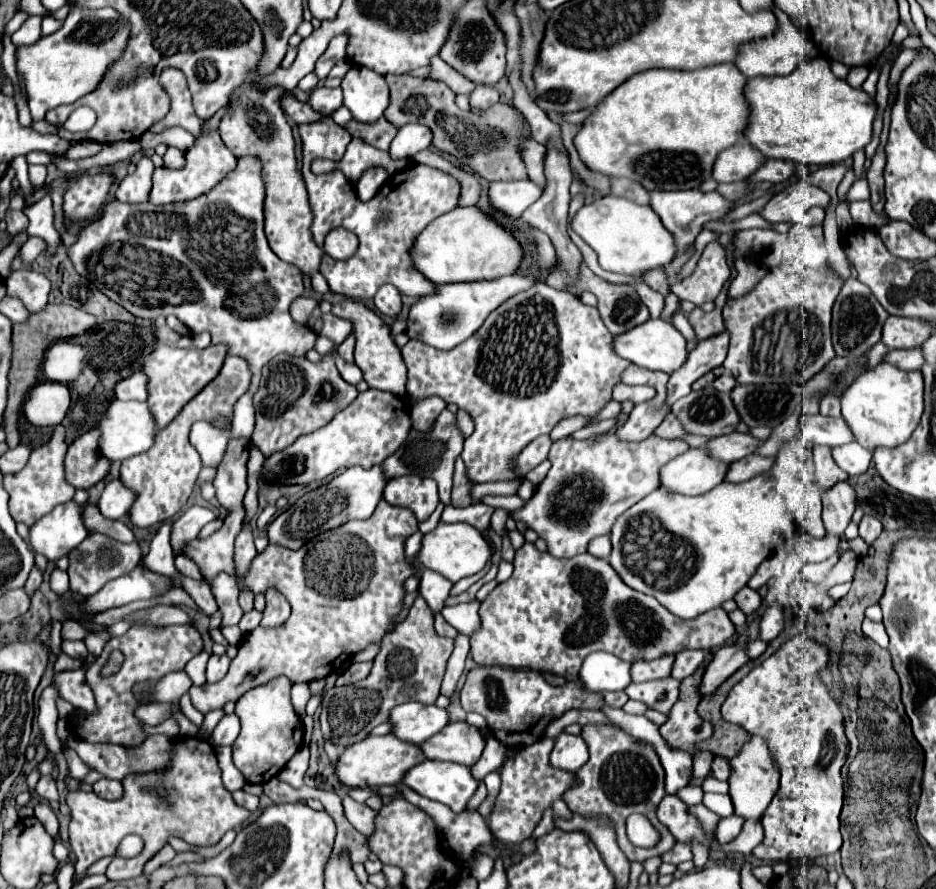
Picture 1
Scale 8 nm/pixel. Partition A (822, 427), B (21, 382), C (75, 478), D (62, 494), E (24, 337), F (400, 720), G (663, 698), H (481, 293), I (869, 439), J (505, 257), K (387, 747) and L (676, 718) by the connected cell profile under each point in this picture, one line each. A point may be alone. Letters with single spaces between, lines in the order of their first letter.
A
B E
C
D
F
G
H
I
J
K
L

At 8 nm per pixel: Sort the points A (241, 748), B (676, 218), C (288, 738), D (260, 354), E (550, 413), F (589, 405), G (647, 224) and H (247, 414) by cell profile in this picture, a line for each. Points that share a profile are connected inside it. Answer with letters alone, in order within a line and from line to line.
A C
B
D H
E F
G

